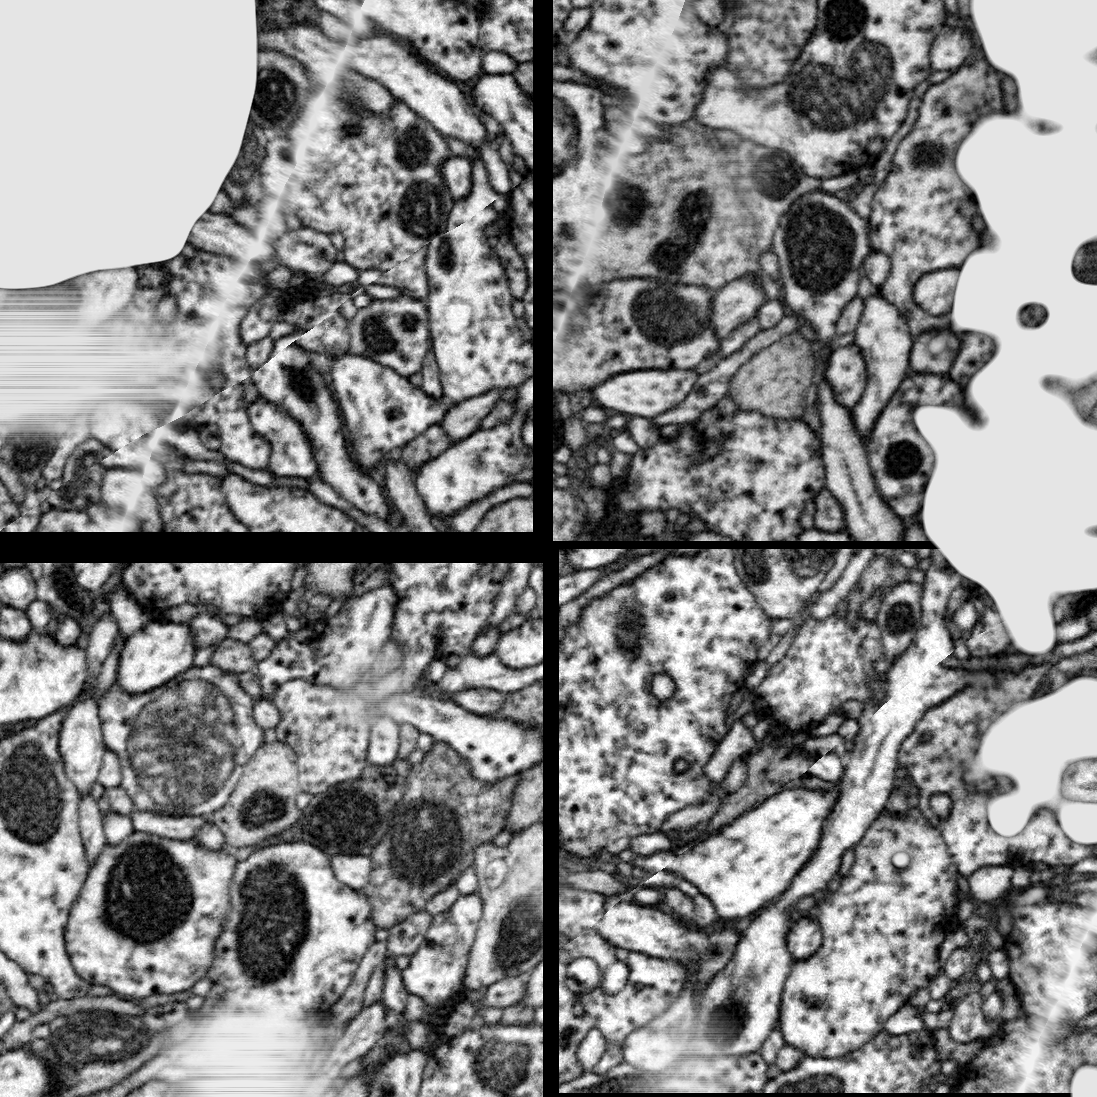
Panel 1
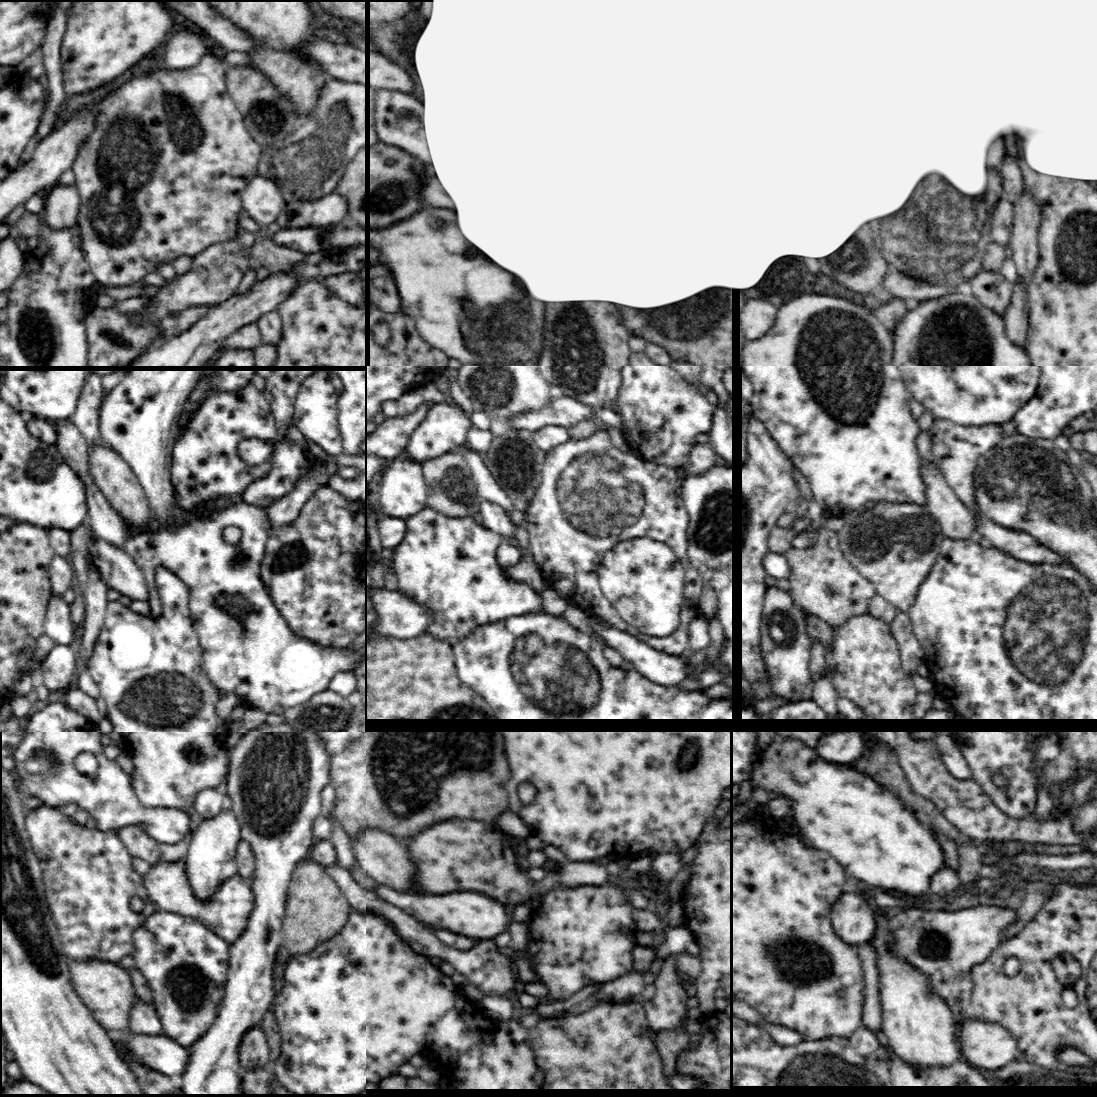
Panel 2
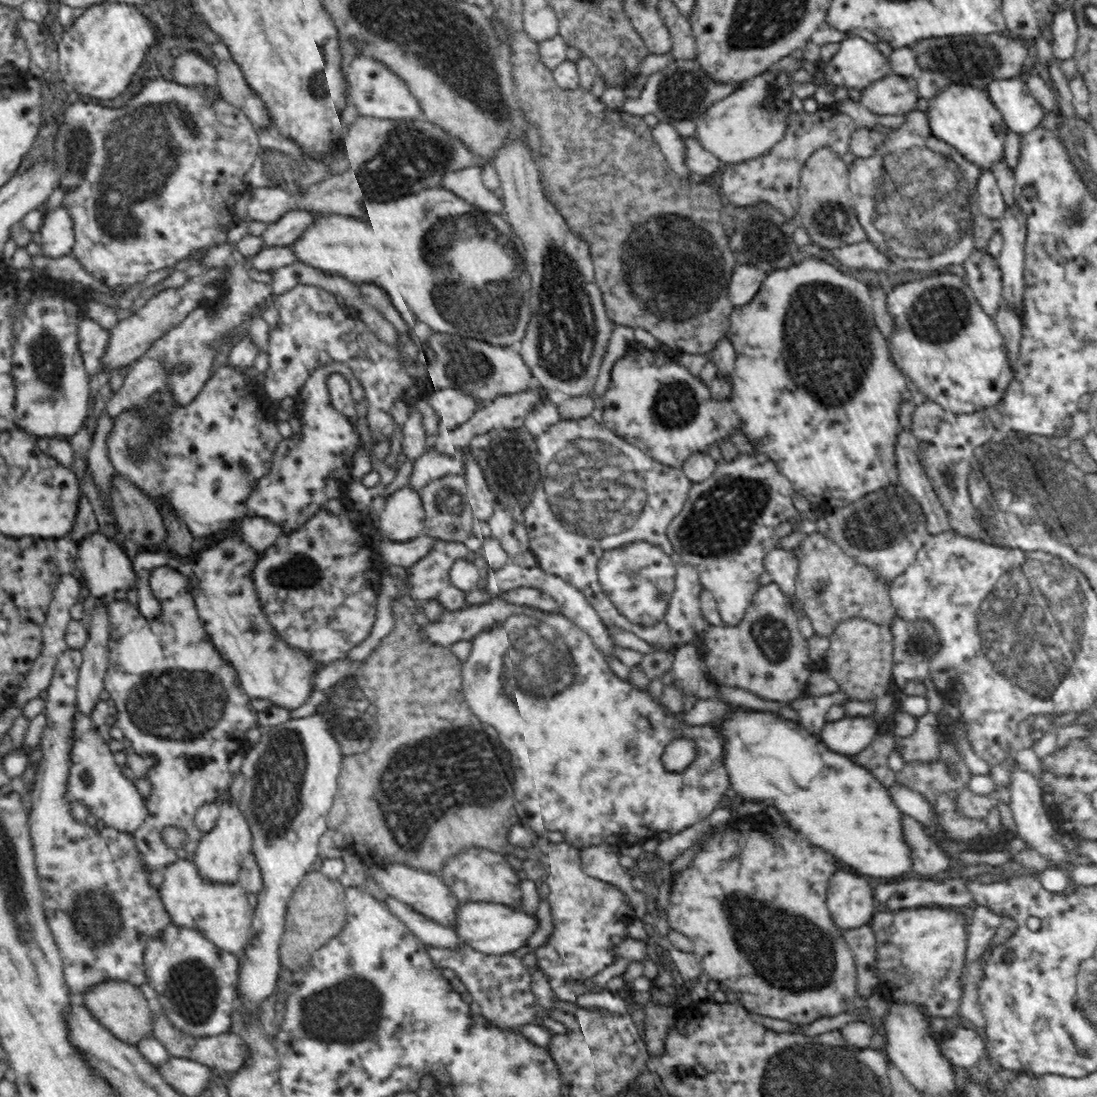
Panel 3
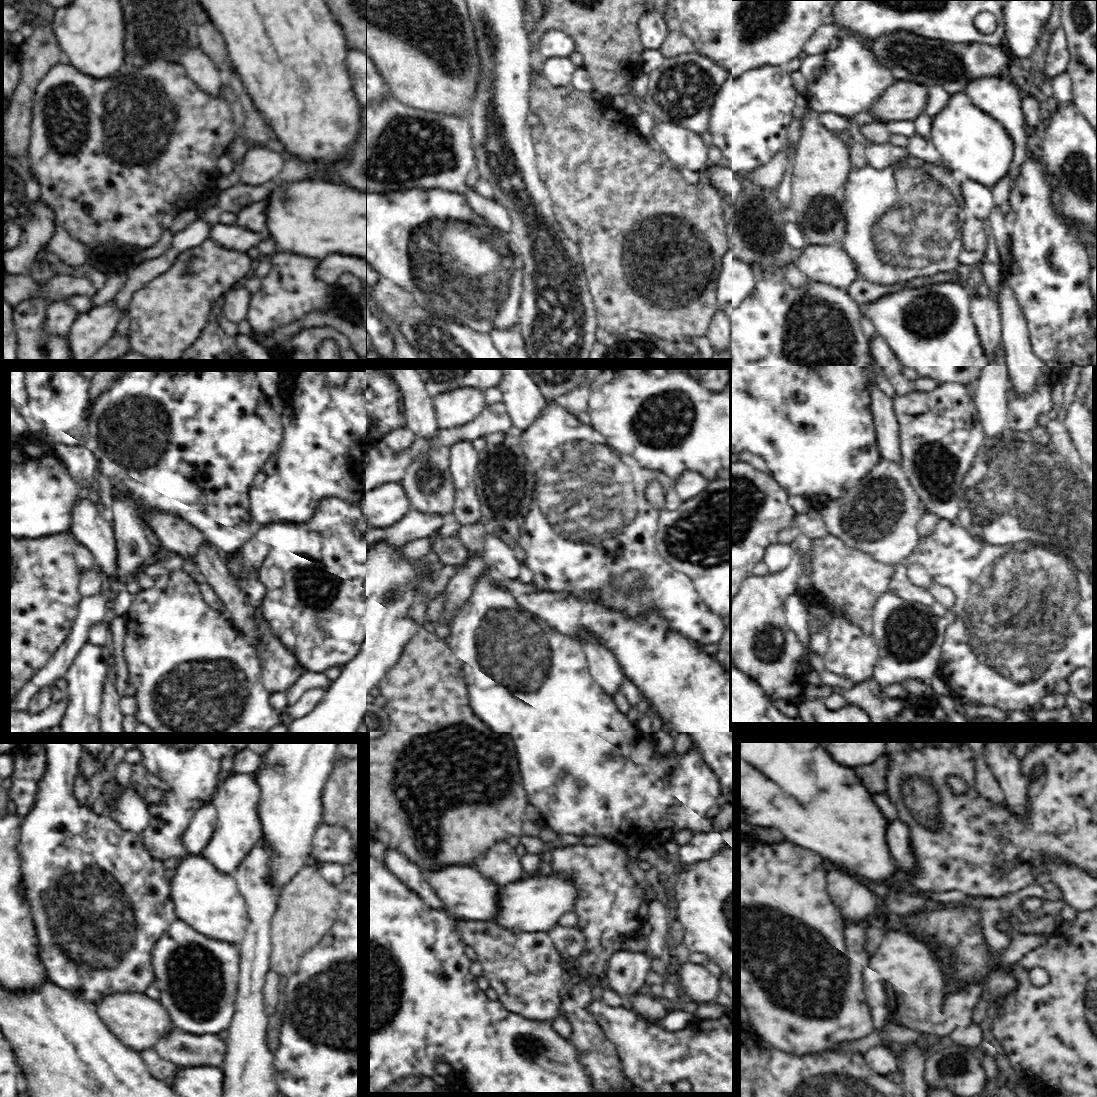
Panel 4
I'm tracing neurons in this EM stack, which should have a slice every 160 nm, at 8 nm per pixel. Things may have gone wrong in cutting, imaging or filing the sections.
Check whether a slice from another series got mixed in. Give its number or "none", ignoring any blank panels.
none

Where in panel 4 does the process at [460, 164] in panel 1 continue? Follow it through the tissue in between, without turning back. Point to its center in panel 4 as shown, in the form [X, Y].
[40, 230]

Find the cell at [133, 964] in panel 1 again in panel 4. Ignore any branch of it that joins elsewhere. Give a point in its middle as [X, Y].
[931, 329]

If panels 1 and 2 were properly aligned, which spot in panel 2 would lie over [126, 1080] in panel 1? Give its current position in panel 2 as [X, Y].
[986, 518]

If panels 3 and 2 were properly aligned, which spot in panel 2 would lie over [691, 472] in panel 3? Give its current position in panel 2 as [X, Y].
[696, 472]

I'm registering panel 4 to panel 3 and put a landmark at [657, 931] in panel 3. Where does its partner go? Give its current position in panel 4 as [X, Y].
[674, 944]

